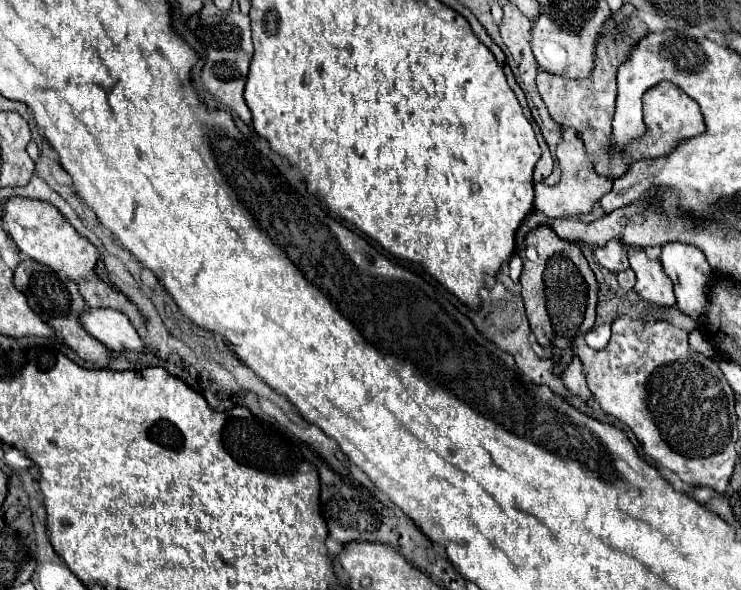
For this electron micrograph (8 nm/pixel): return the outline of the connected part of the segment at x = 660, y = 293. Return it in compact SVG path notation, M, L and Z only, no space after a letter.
M644 249L630 253L630 267L636 273L634 291L652 305L676 305L672 281L664 273L658 259L650 259Z

